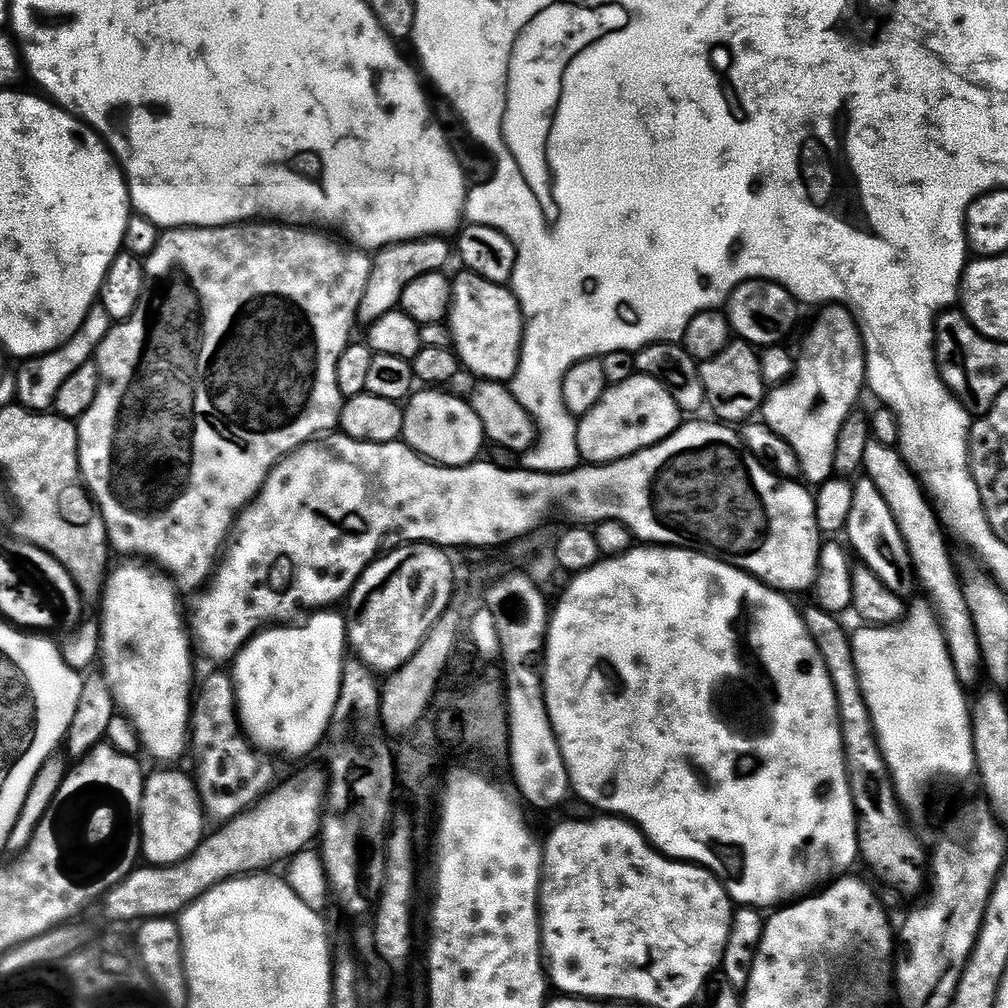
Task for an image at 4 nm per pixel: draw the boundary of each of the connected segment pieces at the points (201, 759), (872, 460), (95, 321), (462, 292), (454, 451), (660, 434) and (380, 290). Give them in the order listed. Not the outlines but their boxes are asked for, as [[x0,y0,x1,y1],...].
[[190,673,277,822],[863,442,984,690],[15,302,114,413],[446,270,524,381],[403,390,486,468],[576,374,681,466],[359,236,454,326]]

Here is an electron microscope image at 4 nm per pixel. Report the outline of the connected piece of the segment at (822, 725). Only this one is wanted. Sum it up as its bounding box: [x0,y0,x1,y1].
[542,546,860,910]

